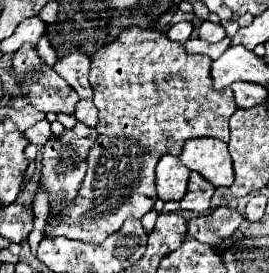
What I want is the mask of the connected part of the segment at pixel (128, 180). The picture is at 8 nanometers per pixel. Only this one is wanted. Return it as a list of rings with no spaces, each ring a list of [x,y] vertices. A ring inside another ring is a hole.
[[[137,26],[133,28],[125,28],[121,30],[119,38],[107,46],[101,46],[95,56],[91,58],[91,82],[93,82],[93,102],[99,110],[99,124],[97,124],[97,132],[99,132],[99,138],[95,140],[93,148],[89,150],[89,158],[87,158],[87,174],[77,190],[77,196],[73,200],[57,200],[57,204],[51,206],[51,212],[57,214],[61,210],[61,218],[59,218],[59,224],[45,224],[43,228],[43,236],[49,236],[49,238],[55,238],[55,236],[65,236],[65,238],[73,238],[73,240],[81,240],[81,242],[93,242],[93,244],[101,244],[111,232],[117,232],[123,222],[131,216],[131,218],[143,218],[149,210],[153,210],[153,204],[157,200],[157,192],[155,192],[155,166],[159,162],[161,156],[165,154],[173,154],[173,156],[179,156],[181,154],[181,148],[183,144],[189,140],[189,138],[199,138],[199,136],[211,136],[211,138],[219,138],[221,142],[229,142],[229,118],[231,114],[237,110],[235,106],[235,100],[233,100],[233,92],[231,88],[223,88],[223,90],[215,90],[213,88],[213,82],[211,82],[211,74],[209,74],[209,68],[211,68],[211,58],[207,56],[201,56],[201,54],[187,54],[185,48],[181,44],[175,44],[171,42],[169,38],[165,38],[163,32],[155,32],[155,30],[141,30]]]

